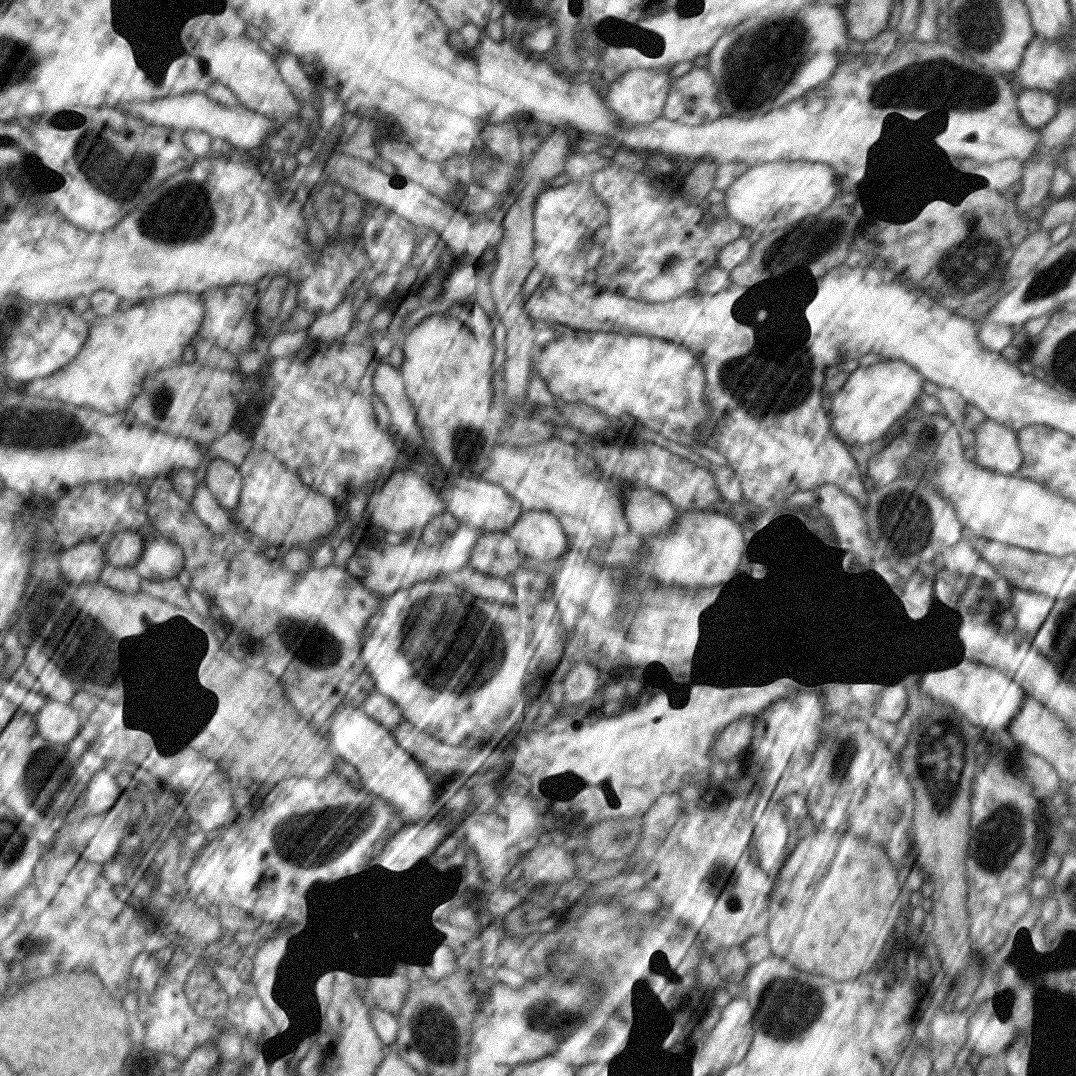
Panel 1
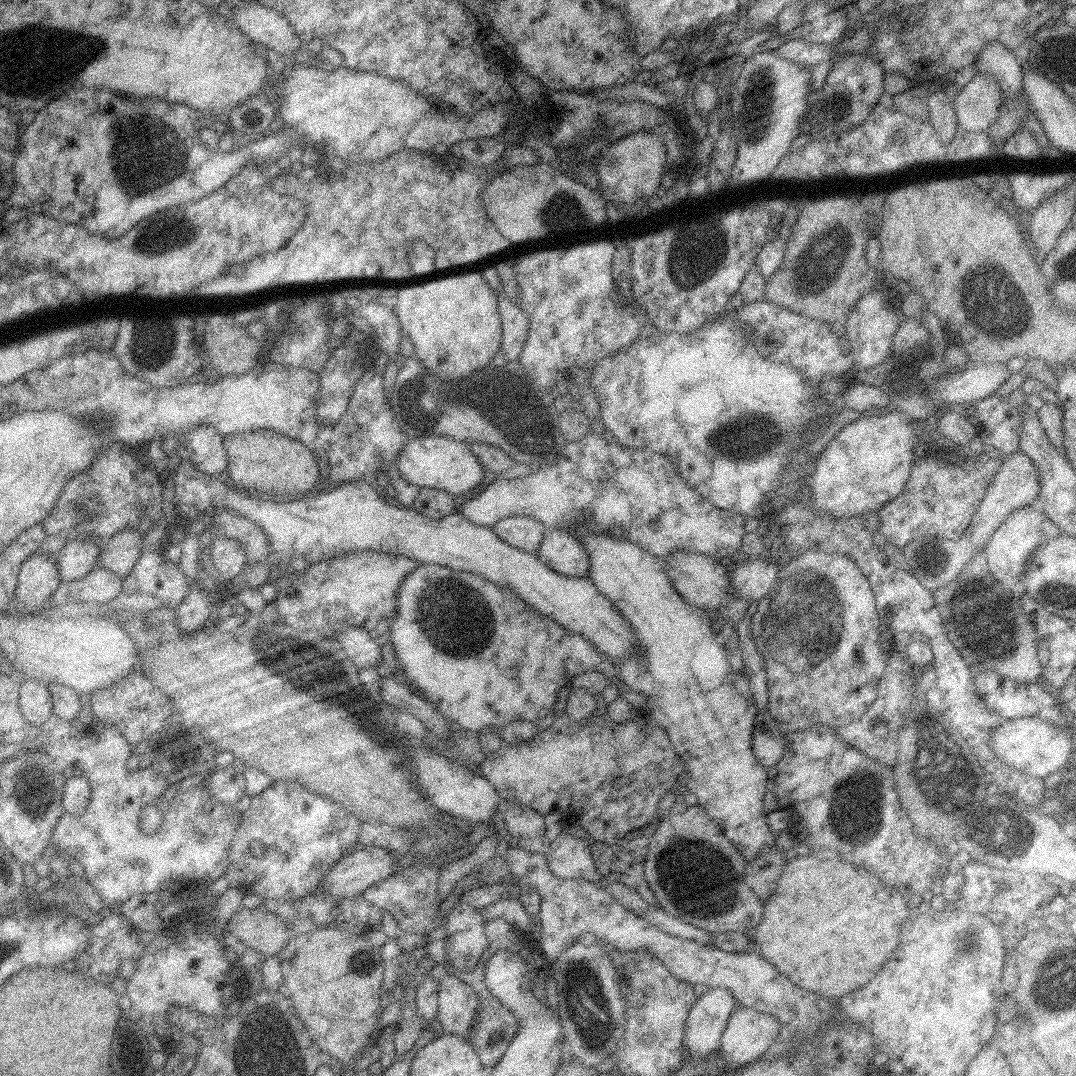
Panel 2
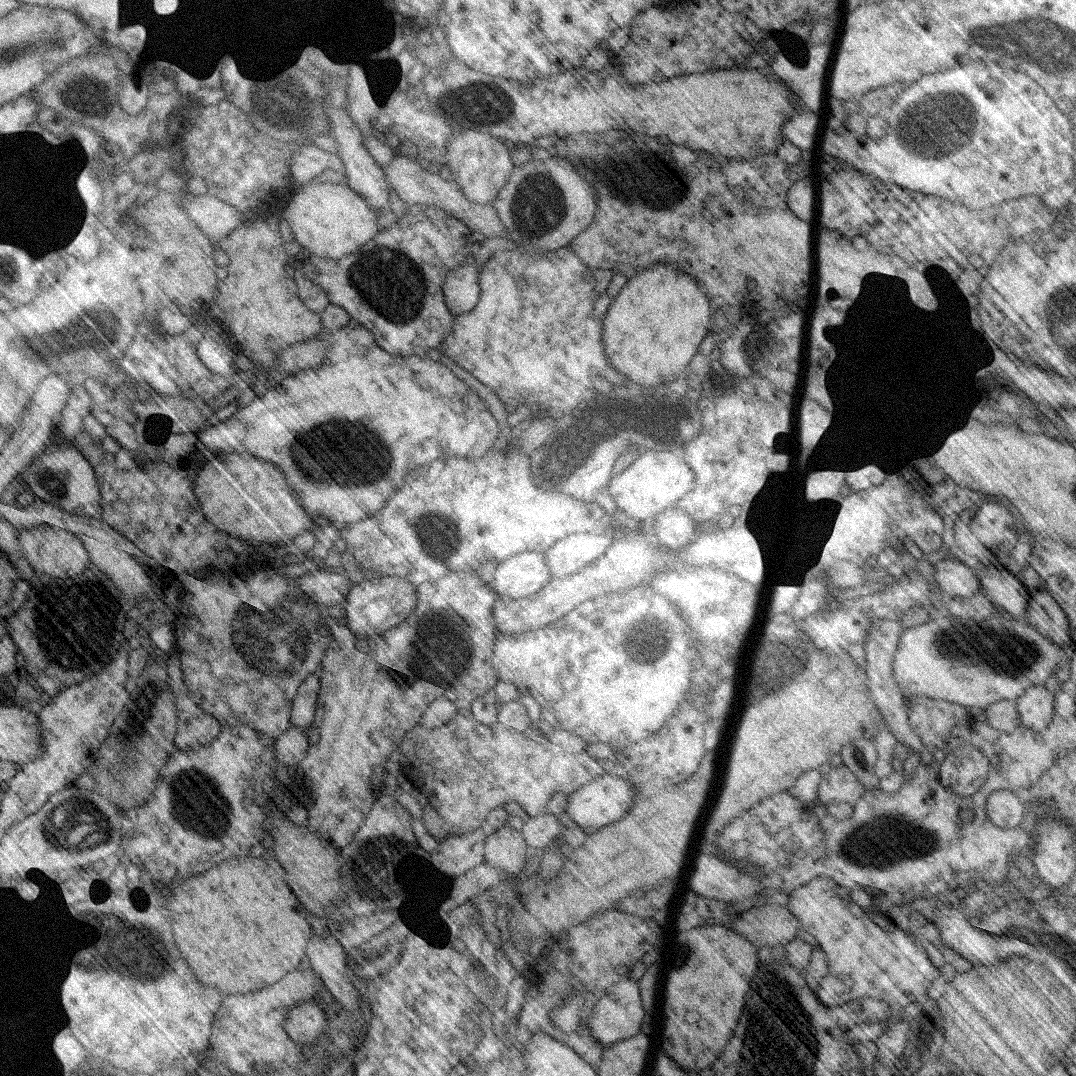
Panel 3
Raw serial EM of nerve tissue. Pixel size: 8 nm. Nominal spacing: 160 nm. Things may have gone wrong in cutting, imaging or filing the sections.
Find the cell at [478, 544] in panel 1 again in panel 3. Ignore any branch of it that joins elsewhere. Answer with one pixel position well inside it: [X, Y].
[571, 554]

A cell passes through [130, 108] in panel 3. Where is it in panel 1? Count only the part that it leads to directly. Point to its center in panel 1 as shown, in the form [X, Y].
[993, 29]

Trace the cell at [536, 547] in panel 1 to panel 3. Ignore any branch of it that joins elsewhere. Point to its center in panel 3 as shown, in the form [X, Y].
[521, 577]

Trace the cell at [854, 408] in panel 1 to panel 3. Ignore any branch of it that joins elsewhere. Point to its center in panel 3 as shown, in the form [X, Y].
[246, 498]

